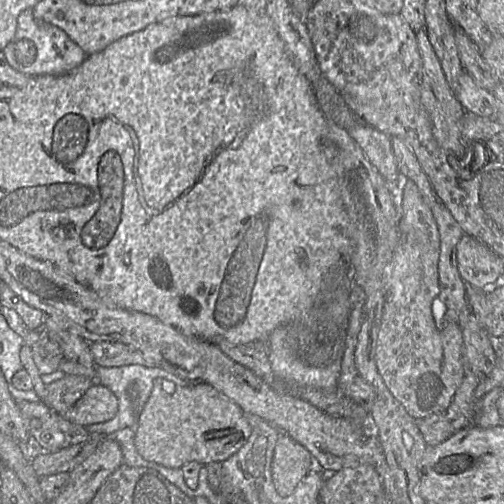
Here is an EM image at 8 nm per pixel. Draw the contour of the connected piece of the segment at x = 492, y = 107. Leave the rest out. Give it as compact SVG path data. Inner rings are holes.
M464 70L459 76L456 94L465 111L483 117L495 117L496 104L493 92L477 85Z

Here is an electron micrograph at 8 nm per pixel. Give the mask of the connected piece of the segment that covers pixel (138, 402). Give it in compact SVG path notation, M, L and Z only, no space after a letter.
M137 364L119 367L97 367L95 376L92 378L96 384L109 388L118 397L119 411L113 419L107 422L87 426L86 429L90 435L108 435L127 427L133 427L139 413L150 397L156 379L163 378L173 381L178 386L185 386L185 383L179 377L174 377L166 370Z

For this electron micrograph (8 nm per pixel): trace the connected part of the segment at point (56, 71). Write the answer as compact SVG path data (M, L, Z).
M32 9L20 13L13 40L3 49L4 60L14 70L30 75L60 75L79 67L89 56L61 28L35 19Z

